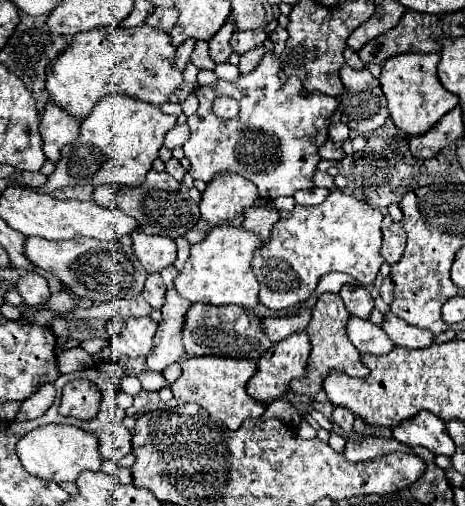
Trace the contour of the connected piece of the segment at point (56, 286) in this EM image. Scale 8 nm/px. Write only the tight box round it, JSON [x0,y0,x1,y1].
[32,267,63,294]

